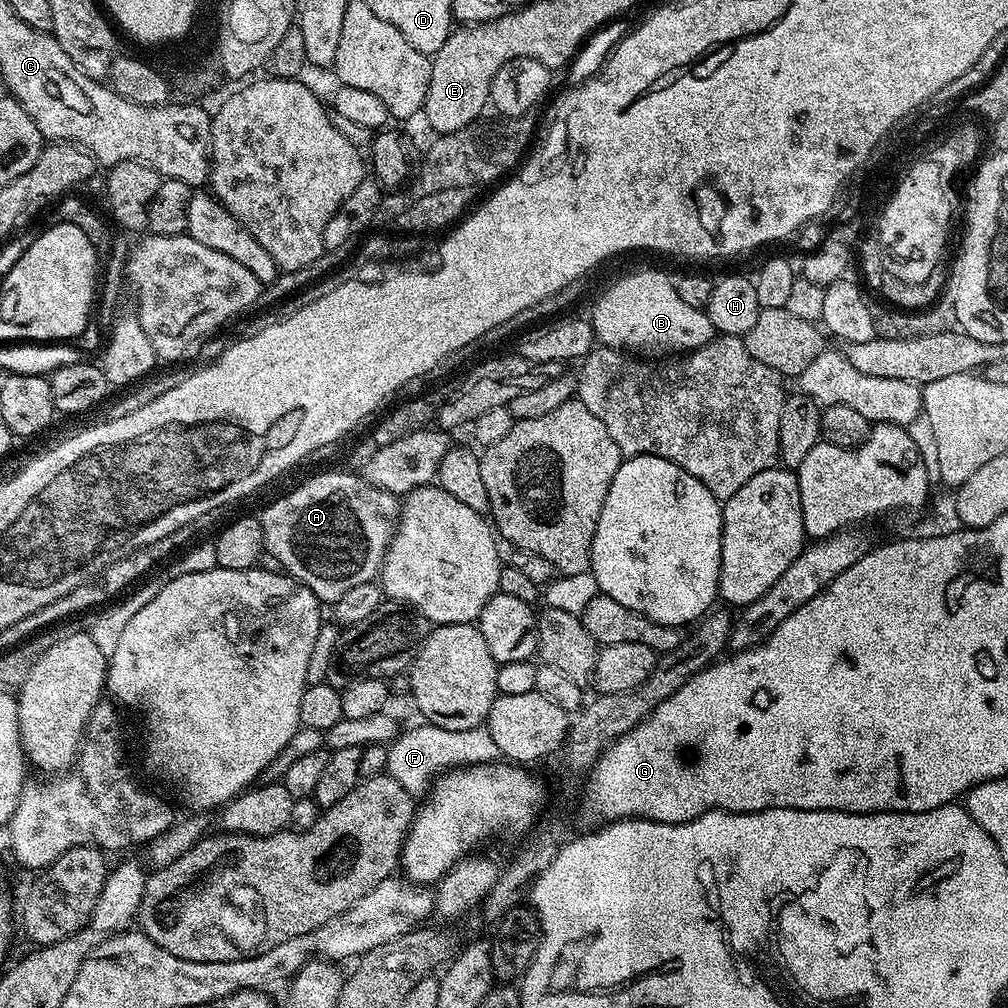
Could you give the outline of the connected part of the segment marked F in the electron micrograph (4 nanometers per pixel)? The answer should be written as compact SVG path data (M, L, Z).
M422 722L401 731L387 749L387 775L394 778L414 800L423 799L428 794L438 775L469 764L493 763L499 757L494 738L485 725L470 730L446 730Z

